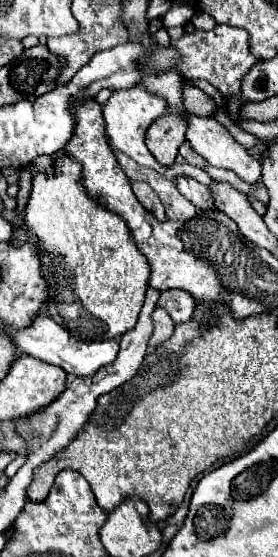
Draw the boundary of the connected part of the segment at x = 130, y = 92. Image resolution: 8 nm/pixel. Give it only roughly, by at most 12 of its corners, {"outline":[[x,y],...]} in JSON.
{"outline":[[144,87],[114,91],[104,105],[114,149],[160,171],[146,149],[164,99]]}

